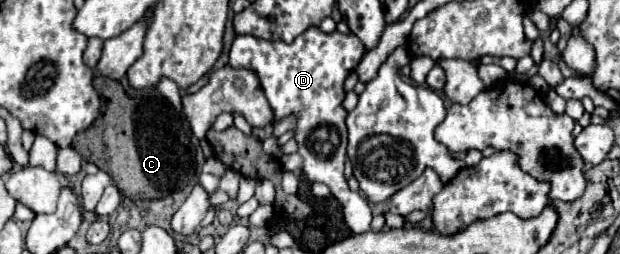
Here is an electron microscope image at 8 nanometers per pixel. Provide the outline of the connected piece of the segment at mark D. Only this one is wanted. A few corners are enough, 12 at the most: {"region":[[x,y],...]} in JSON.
{"region":[[306,29],[238,35],[276,121],[298,117],[304,175],[330,187],[352,233],[372,211],[344,177],[344,79],[364,45]]}

